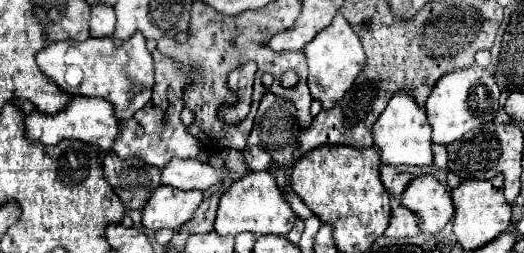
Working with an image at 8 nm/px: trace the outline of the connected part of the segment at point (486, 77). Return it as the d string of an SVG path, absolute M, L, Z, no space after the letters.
M471 64L467 68L461 68L459 72L443 76L435 84L425 104L429 124L433 126L433 142L451 144L459 140L465 132L491 122L497 114L497 108L499 108L499 86L487 68Z

